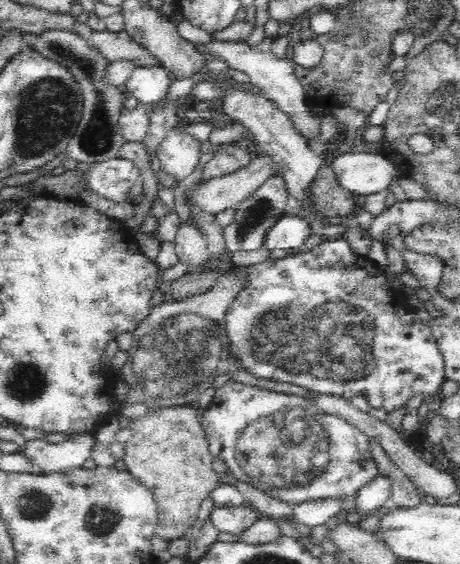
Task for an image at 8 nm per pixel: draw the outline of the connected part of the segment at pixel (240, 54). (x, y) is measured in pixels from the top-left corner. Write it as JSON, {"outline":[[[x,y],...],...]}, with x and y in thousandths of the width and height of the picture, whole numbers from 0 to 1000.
{"outline":[[[576,66],[567,76],[550,82],[535,80],[533,74],[520,76],[480,76],[478,73],[463,73],[450,83],[430,83],[450,103],[459,105],[463,99],[476,99],[493,110],[496,119],[511,122],[515,128],[533,129],[543,137],[543,151],[567,160],[567,167],[598,188],[607,197],[628,206],[633,223],[646,229],[650,241],[665,248],[698,245],[700,215],[691,207],[680,207],[674,186],[665,172],[661,154],[650,145],[650,138],[639,128],[639,112],[624,108],[620,103],[600,101],[589,89],[593,66]]]}

